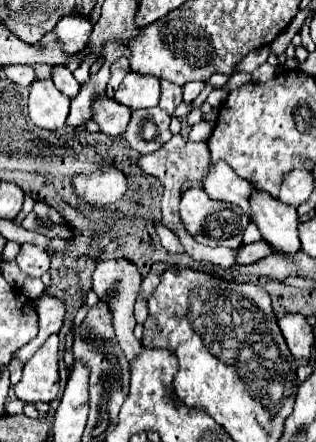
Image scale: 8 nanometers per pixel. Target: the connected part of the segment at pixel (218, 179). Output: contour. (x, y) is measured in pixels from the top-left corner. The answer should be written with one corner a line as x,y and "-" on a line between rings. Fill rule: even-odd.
210,162
202,188
208,192
210,198
236,204
250,216
250,208
248,208
250,182
236,176
226,162

